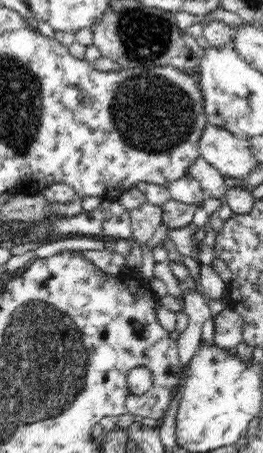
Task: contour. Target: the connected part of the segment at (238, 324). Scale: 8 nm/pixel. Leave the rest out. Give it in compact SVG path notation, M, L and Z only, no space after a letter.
M229 306L213 315L213 344L223 349L232 349L243 340L242 318Z

